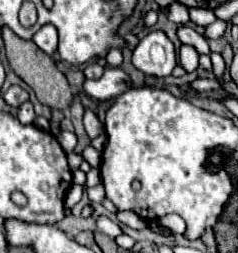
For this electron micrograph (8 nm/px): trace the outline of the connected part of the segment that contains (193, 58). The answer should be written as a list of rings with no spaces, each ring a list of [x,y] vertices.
[[[181,44],[181,46],[179,46],[179,56],[181,56],[181,66],[183,66],[187,72],[197,70],[197,66],[199,66],[199,52],[197,52],[193,46]]]

